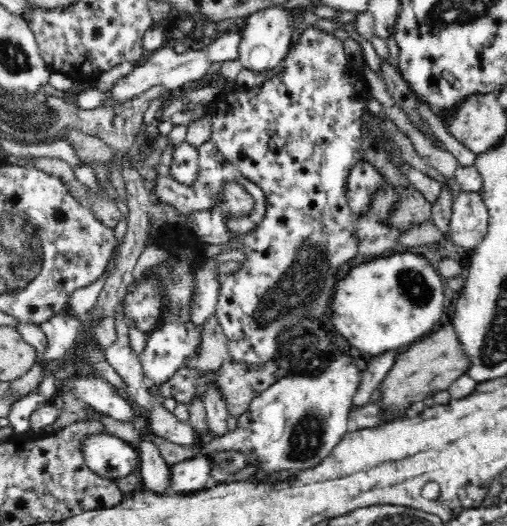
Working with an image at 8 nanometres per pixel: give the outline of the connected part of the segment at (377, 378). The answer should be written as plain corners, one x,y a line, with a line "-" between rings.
391,350
389,353
385,352
379,355
379,357
370,357
367,360
369,367
365,369
363,383
361,383
361,387
357,389
357,393
355,393
355,397
353,397
353,403
356,409
361,409
361,407
369,405
369,403
373,401
371,397
373,397
375,393
379,393
379,387
392,368
397,352
398,351

